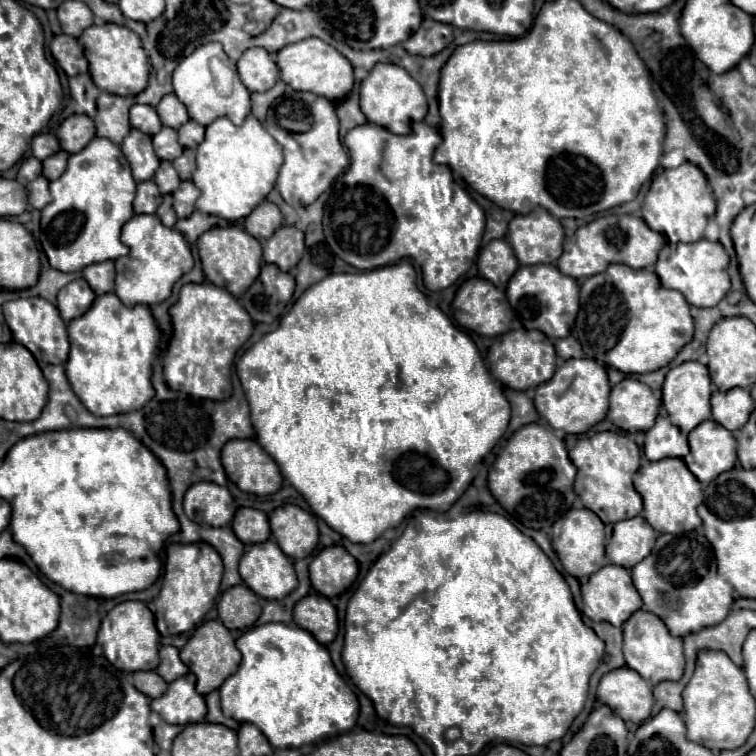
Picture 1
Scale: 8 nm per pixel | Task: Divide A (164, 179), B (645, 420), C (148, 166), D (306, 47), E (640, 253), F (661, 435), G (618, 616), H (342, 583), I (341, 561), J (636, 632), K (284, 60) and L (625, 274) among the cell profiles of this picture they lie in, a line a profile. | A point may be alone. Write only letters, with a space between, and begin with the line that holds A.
A
B
C
D K
E
F
G
H I
J
L

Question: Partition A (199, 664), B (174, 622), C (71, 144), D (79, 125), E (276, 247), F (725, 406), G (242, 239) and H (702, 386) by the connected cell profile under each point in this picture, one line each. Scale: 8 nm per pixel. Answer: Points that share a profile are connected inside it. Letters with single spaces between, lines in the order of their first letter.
A
B
C D
E
F
G
H

